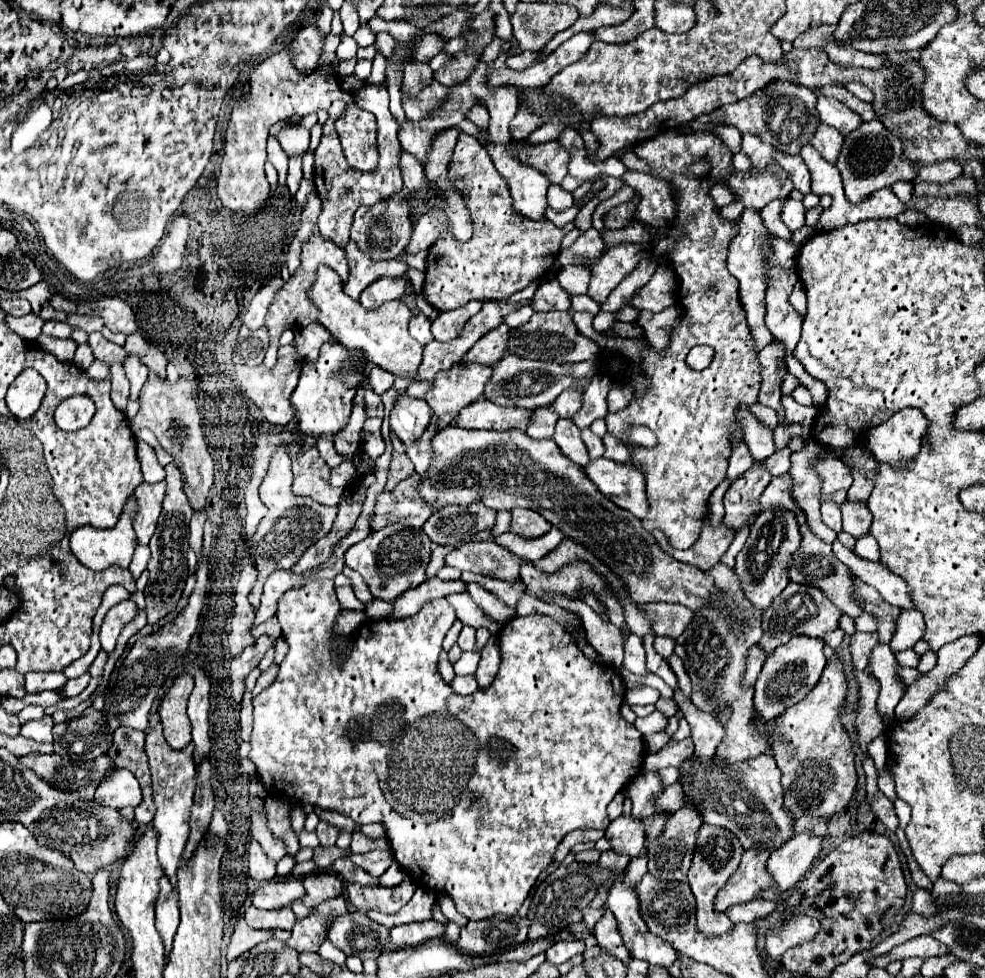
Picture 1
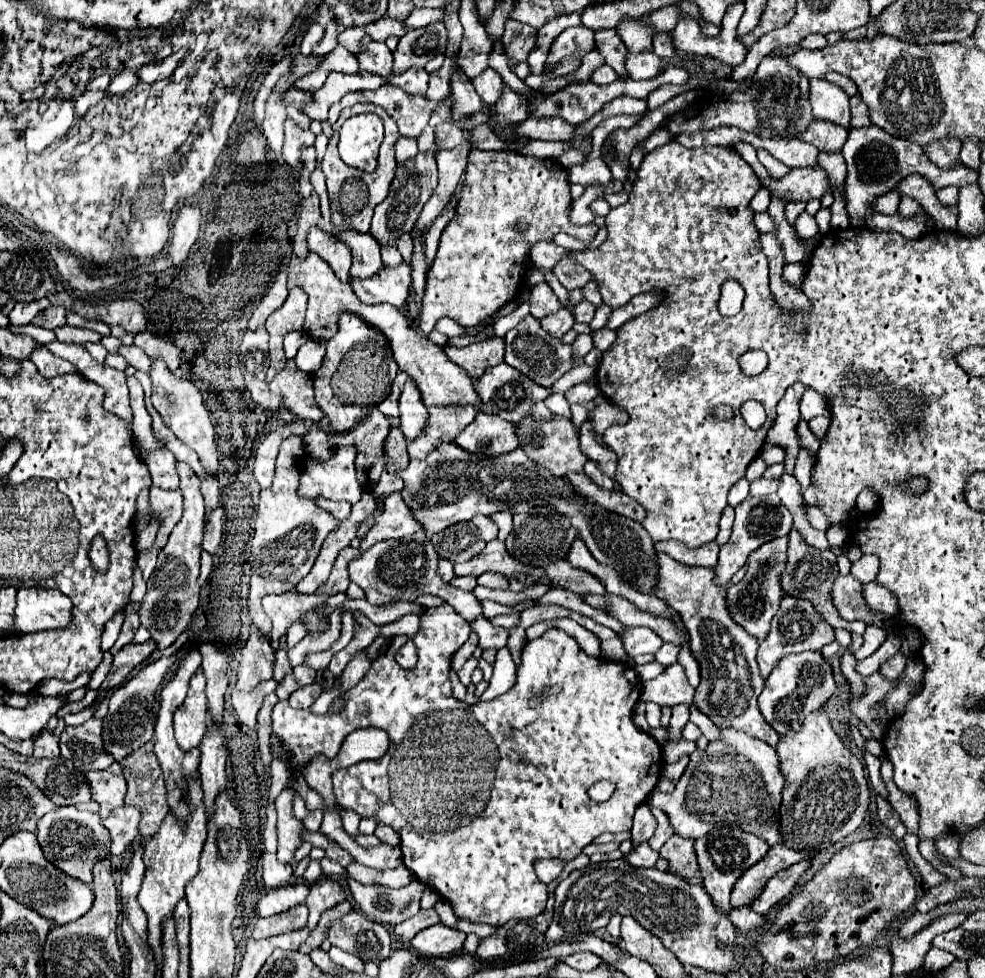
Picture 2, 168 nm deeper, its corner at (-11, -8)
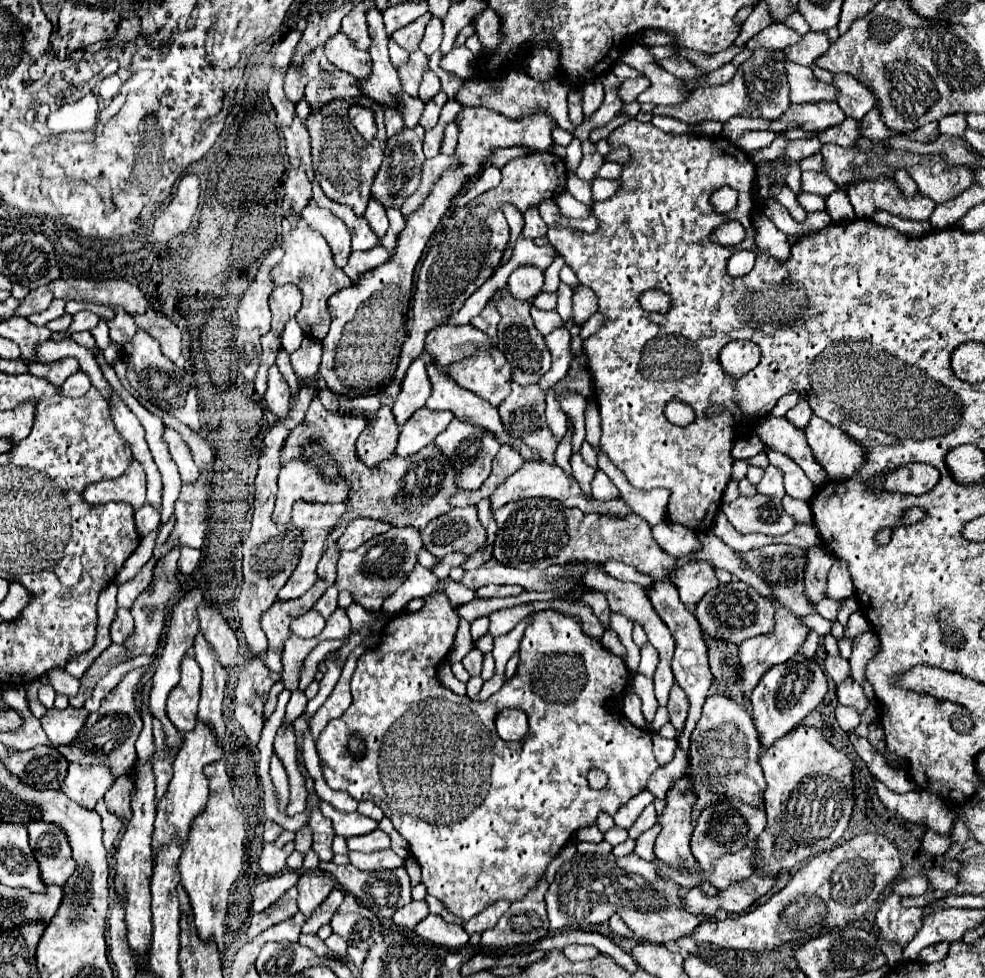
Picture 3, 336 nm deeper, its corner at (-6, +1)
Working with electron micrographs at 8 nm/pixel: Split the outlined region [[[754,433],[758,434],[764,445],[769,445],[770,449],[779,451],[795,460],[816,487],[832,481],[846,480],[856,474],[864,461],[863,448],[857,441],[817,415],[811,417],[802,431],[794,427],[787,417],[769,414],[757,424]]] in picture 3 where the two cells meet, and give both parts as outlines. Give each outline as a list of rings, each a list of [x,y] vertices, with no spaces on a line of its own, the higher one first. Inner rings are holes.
[[[769,414],[757,424],[754,433],[758,434],[764,445],[769,445],[770,449],[795,460],[816,487],[829,482],[825,470],[815,461],[804,431],[794,427],[787,417]]]
[[[813,415],[804,428],[815,461],[827,474],[828,481],[844,481],[856,474],[864,461],[858,442],[823,418]]]

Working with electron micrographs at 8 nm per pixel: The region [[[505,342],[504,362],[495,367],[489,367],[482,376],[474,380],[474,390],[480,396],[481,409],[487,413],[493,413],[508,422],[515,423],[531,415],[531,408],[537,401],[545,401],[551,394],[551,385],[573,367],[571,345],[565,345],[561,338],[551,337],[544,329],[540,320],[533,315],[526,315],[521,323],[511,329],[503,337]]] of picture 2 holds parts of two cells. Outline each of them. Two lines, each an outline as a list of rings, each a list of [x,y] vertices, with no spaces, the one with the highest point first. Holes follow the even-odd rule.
[[[526,315],[521,323],[511,329],[503,337],[505,342],[504,362],[510,367],[518,370],[534,381],[535,385],[543,388],[551,388],[560,377],[573,367],[573,356],[571,345],[565,345],[561,338],[551,337],[544,329],[540,320],[536,320],[533,315]]]
[[[505,362],[486,369],[482,376],[474,380],[473,384],[475,392],[480,396],[482,411],[493,413],[494,416],[511,423],[520,421],[526,415],[531,415],[533,405],[537,401],[545,401],[551,394],[551,388],[535,385],[534,381],[526,378],[524,374]]]

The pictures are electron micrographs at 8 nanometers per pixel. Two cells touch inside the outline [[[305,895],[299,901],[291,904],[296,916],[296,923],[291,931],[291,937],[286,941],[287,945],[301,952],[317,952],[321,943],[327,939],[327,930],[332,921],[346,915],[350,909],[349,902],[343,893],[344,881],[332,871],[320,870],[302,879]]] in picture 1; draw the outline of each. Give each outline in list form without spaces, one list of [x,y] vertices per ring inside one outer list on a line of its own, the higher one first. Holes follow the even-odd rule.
[[[320,870],[302,879],[305,895],[299,901],[291,904],[296,920],[304,919],[323,901],[345,896],[343,893],[344,881],[332,871]]]
[[[345,896],[323,901],[304,919],[296,920],[287,945],[301,952],[317,952],[321,943],[327,939],[327,930],[332,921],[346,915],[350,909]]]

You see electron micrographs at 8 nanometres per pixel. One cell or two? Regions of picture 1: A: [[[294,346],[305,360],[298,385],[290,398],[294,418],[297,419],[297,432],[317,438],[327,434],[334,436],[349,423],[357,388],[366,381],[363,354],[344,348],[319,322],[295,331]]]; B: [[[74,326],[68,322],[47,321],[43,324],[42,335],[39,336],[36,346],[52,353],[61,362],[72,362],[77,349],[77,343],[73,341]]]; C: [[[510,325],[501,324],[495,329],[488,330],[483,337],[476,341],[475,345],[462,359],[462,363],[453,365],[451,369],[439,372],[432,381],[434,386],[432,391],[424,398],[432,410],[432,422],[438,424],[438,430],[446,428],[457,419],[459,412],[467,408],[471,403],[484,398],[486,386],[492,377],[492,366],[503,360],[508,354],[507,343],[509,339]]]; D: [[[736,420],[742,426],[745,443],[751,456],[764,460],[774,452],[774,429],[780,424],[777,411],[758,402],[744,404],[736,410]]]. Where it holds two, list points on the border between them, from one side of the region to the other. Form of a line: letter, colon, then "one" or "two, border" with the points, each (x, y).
A: two, border (334, 341), (326, 343), (319, 350), (318, 356), (314, 361), (305, 363)
B: two, border (42, 335), (57, 338), (72, 338)
C: two, border (462, 363), (473, 362), (491, 366)
D: two, border (743, 407), (758, 418), (773, 430)

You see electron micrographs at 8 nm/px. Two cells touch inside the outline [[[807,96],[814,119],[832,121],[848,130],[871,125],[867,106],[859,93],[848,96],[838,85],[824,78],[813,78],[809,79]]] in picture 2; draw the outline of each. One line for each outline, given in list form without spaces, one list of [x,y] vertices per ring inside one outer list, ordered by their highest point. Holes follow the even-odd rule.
[[[824,78],[809,79],[809,96],[811,113],[814,119],[832,121],[851,129],[851,108],[849,96],[838,85],[829,83]]]
[[[859,93],[849,96],[849,104],[851,108],[851,128],[863,128],[871,125],[868,109]]]

